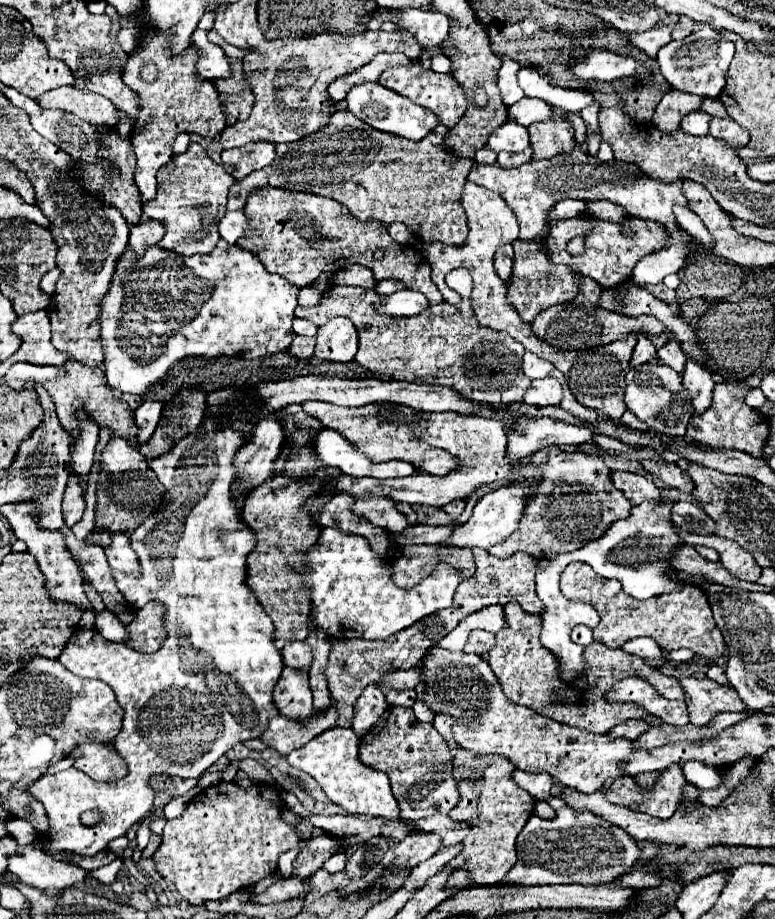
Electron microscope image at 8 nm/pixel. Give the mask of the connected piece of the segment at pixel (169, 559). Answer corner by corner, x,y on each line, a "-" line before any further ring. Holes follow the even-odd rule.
216,427
214,431
198,429
178,441
168,453
148,461
148,467
166,487
166,493
158,513
148,517
130,535
130,545
140,561
138,575
122,571
112,571
112,575
118,591
130,607
138,609
138,605
150,601
158,601
166,607
166,641
156,653
146,655
128,645
106,641
98,631
76,629
60,655
60,663
74,675
106,681
114,689
116,699
124,709
124,725
110,747
126,761
128,773
116,781
97,782
70,767
54,775
44,775
29,787
28,793
44,805
48,815
46,849
50,853
96,855
106,849
112,839
126,835
126,831
152,809
152,775
166,773
184,779
198,779
232,745
256,739
266,729
268,719
278,715
278,709
272,703
272,689
280,679
284,663
274,647
272,621
246,585
246,557
256,547
256,535
242,521
240,507
232,495
232,483
237,473
233,467
234,455
248,441
250,435
230,427
-
88,809
102,811
100,825
80,825
80,815

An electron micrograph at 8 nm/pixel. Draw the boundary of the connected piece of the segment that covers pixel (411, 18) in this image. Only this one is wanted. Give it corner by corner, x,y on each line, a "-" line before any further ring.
396,9
392,11
396,31
408,31
418,39
422,49
434,47
448,37
450,24
446,15
422,11
422,9

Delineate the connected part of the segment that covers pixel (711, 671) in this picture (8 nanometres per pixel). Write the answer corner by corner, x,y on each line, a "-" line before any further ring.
713,665
709,667
706,675
709,679
716,681
721,685
729,686
729,687
731,686
726,678
725,671
717,665

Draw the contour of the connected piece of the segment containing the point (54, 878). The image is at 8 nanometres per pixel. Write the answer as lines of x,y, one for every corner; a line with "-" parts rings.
18,847
18,851
8,859
8,871
14,873
22,883
56,895
76,881
86,877
86,871
78,865
60,863
40,847

